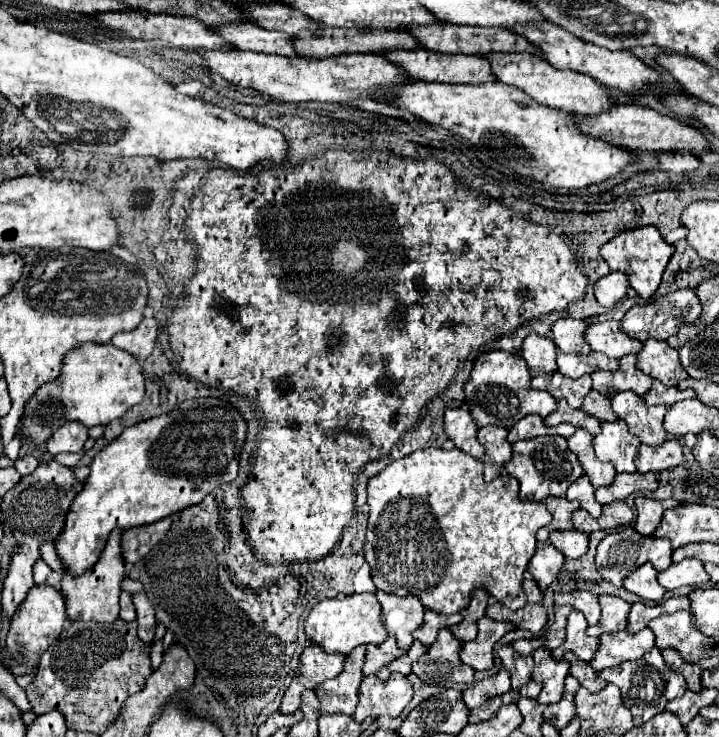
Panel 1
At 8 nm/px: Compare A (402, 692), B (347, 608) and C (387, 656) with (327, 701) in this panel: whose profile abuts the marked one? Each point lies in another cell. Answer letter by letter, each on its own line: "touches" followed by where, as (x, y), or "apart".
A: touches (357, 695)
B: touches (355, 647)
C: touches (364, 661)

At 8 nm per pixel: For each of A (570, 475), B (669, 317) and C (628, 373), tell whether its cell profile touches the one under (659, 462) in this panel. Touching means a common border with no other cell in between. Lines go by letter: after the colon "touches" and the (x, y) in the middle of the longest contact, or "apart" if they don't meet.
A: apart
B: apart
C: apart

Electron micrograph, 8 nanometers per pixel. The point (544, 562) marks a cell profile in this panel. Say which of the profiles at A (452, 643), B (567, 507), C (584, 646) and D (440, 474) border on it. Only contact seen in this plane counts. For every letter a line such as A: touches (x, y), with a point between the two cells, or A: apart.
A: apart
B: apart
C: apart
D: touches (529, 560)

